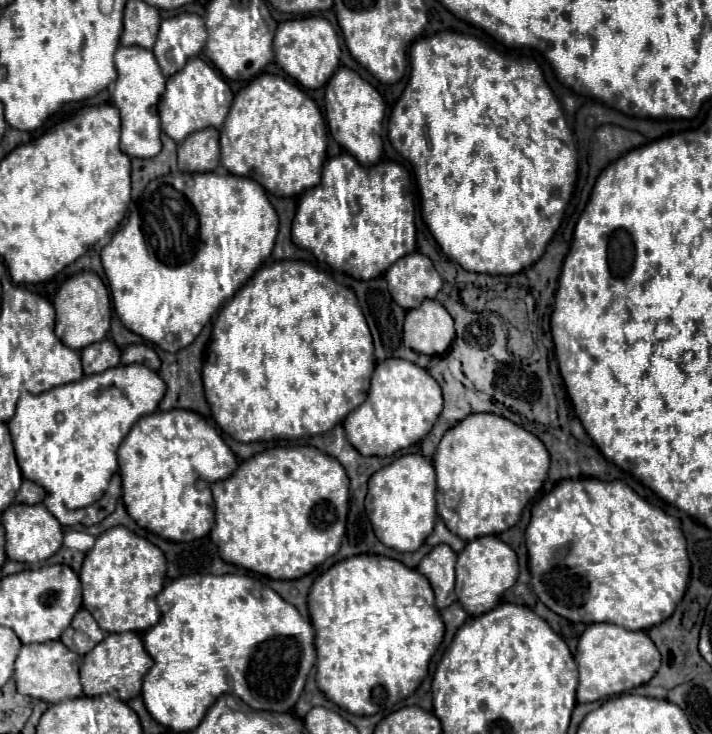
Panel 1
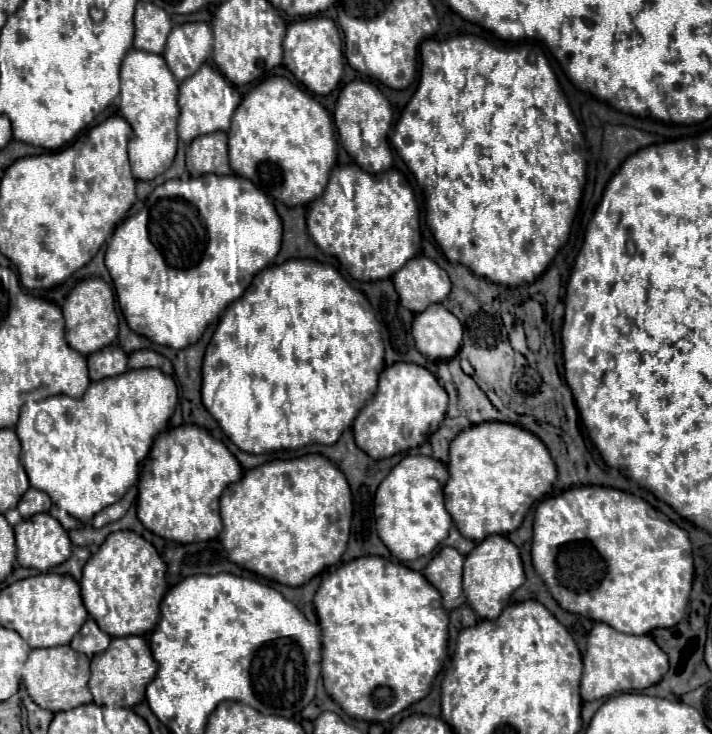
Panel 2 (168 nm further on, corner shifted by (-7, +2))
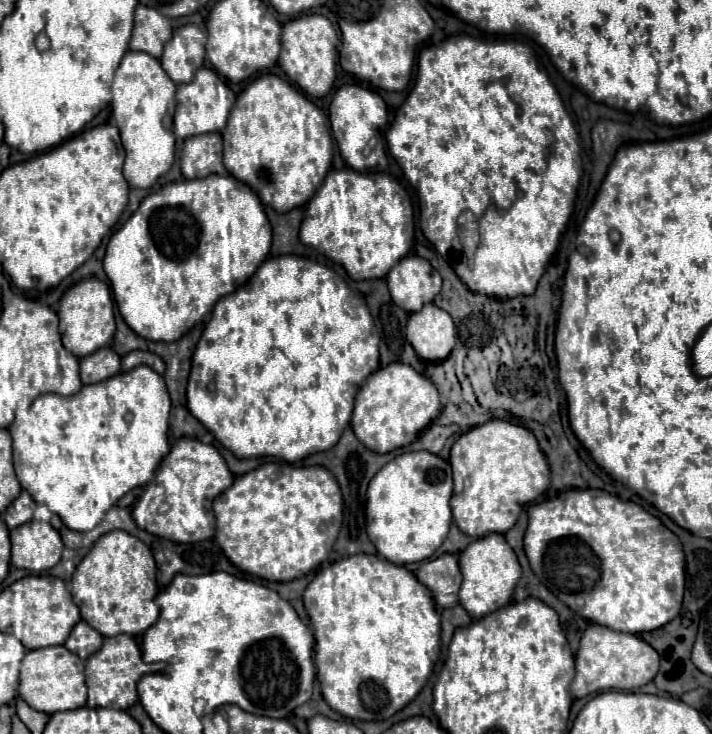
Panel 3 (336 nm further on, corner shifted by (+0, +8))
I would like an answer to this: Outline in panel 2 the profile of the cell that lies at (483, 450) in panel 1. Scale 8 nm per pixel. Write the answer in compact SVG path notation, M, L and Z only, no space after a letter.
M484 422L460 432L450 444L450 480L444 488L446 510L462 536L482 542L488 534L510 534L520 528L536 500L552 496L556 464L532 432L506 424Z

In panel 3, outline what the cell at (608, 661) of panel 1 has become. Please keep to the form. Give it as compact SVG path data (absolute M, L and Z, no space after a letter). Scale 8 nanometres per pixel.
M589 624L581 636L575 656L577 674L571 682L571 696L583 698L603 690L633 690L645 686L659 672L659 654L637 634L625 634L607 626Z

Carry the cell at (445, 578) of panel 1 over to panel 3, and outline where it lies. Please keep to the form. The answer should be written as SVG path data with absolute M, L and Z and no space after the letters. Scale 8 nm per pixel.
M443 554L431 562L421 564L421 568L417 570L417 578L433 592L437 608L443 610L457 604L461 572L453 554Z

